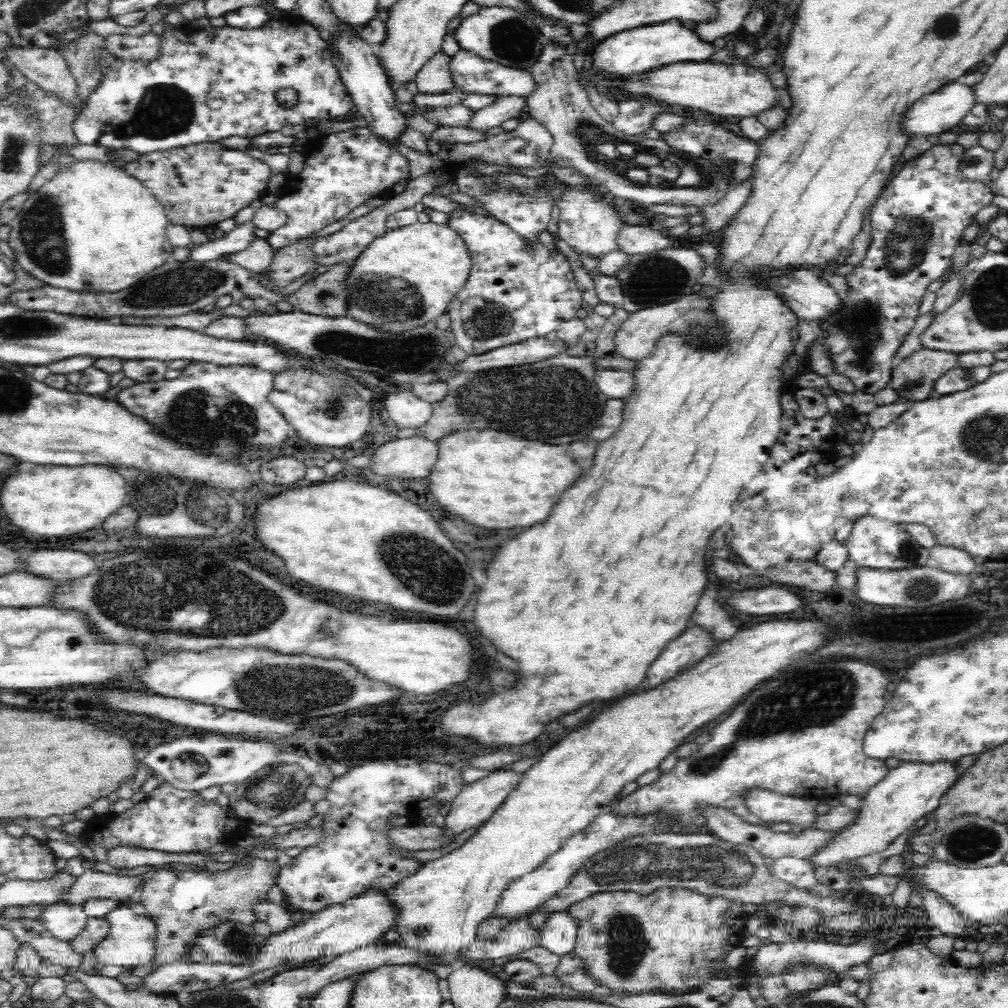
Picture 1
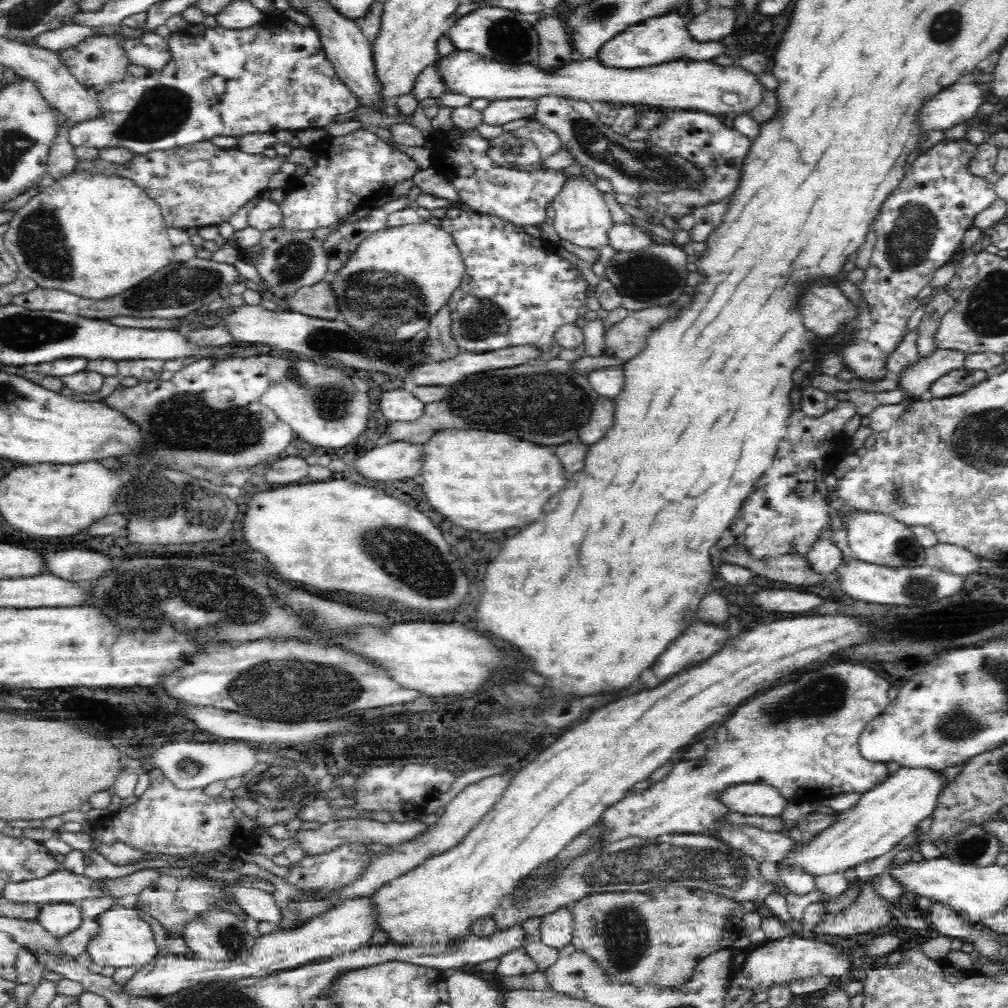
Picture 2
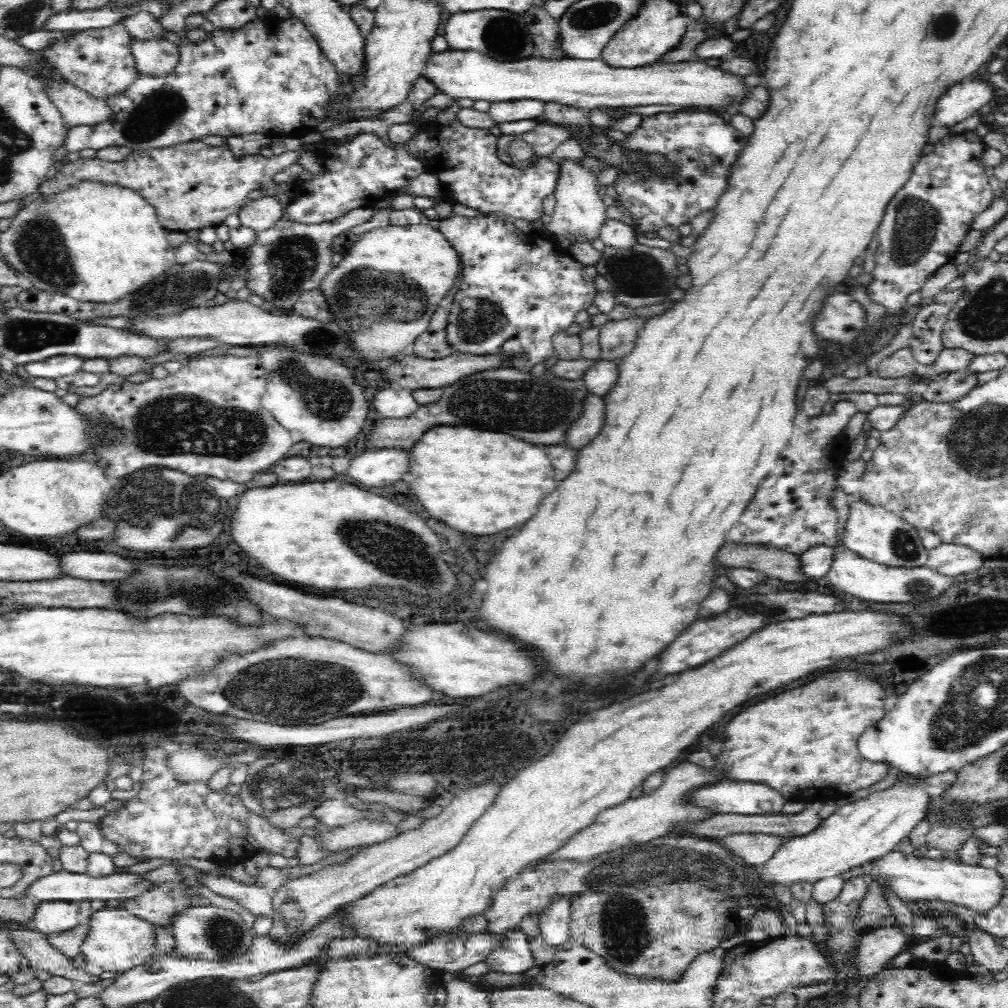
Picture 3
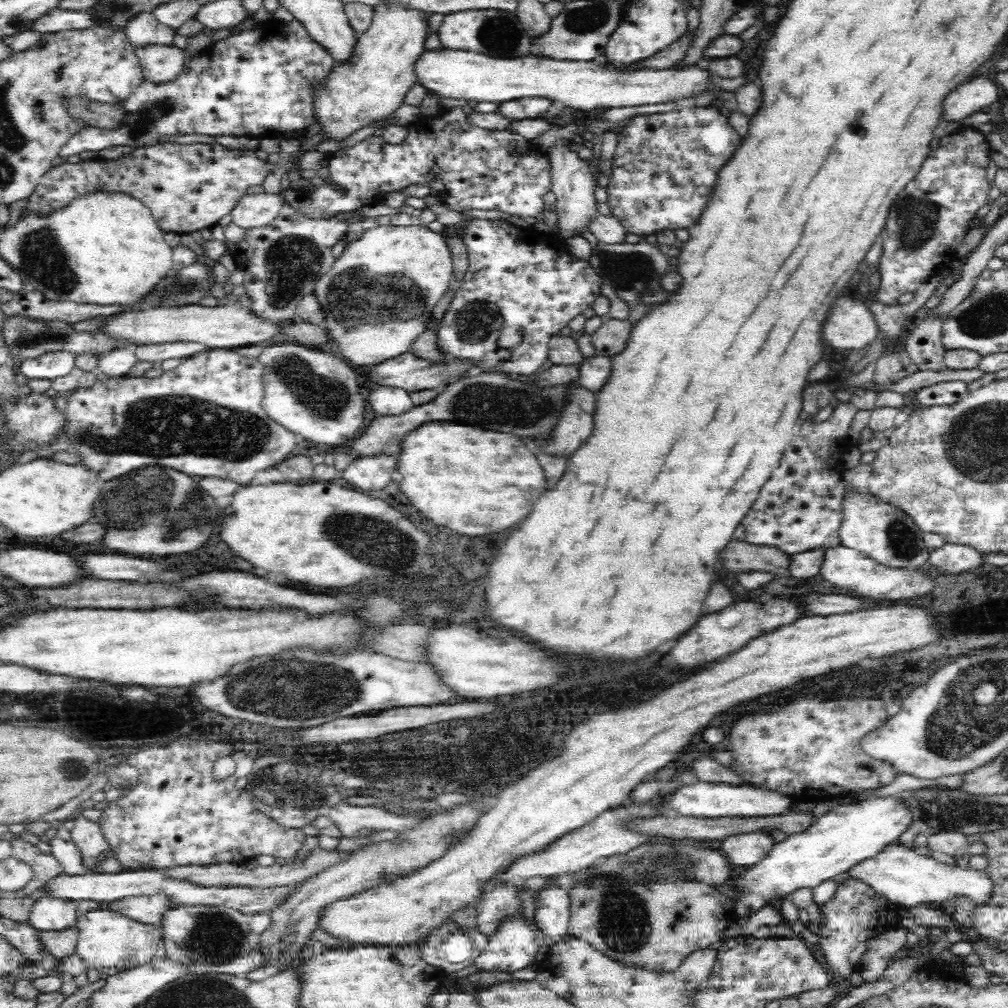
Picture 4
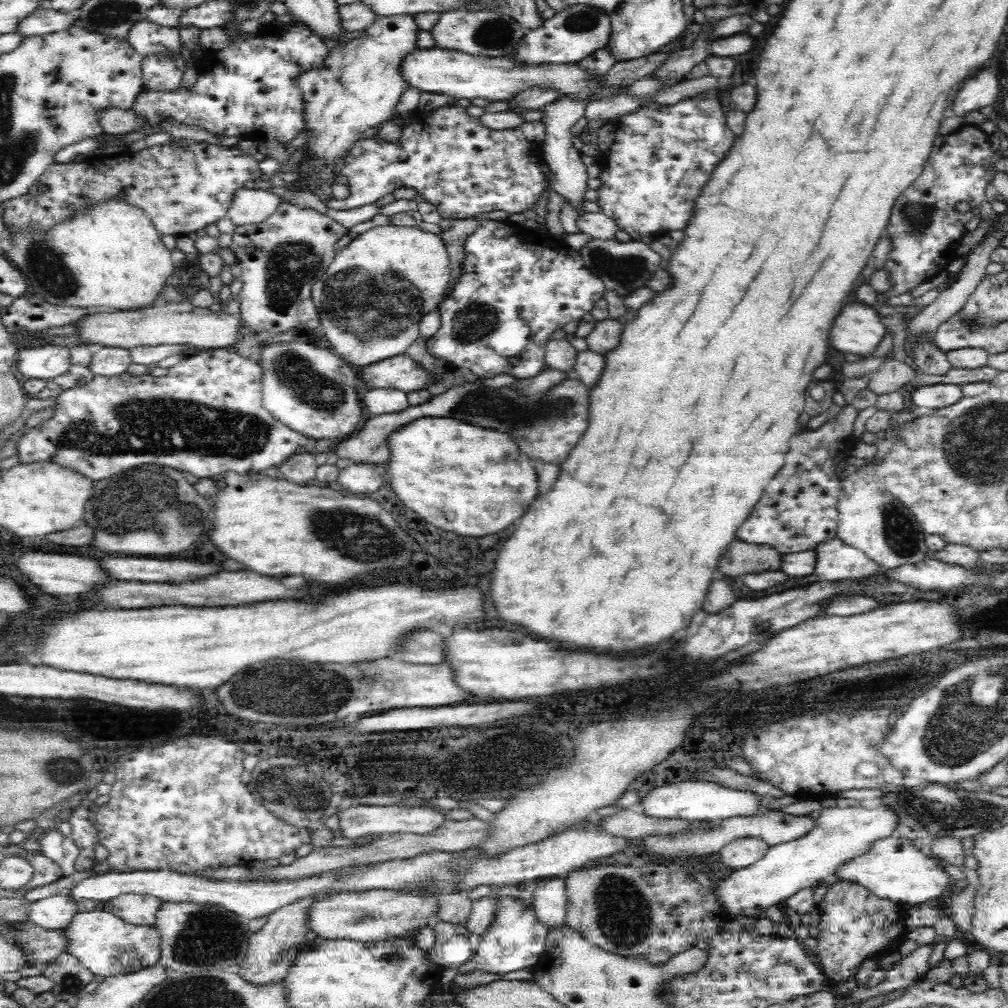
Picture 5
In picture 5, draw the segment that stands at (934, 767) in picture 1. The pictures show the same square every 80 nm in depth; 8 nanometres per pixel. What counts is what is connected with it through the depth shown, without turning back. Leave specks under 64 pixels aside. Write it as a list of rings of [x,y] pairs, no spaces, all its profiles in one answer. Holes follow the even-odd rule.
[[[884,803],[878,808],[822,808],[820,817],[813,820],[813,827],[804,836],[769,847],[760,860],[750,866],[735,869],[730,876],[717,882],[714,890],[728,916],[756,916],[761,910],[789,899],[798,890],[820,885],[821,880],[839,872],[850,860],[868,854],[874,842],[895,834],[898,824],[900,813]]]

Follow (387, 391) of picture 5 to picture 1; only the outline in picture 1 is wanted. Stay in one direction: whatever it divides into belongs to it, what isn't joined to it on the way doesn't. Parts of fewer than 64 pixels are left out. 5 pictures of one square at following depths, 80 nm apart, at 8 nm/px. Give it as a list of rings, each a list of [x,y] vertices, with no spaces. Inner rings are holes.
[[[410,392],[388,396],[384,406],[390,418],[397,424],[397,428],[402,428],[403,433],[408,429],[422,428],[432,418],[432,402],[414,396]]]

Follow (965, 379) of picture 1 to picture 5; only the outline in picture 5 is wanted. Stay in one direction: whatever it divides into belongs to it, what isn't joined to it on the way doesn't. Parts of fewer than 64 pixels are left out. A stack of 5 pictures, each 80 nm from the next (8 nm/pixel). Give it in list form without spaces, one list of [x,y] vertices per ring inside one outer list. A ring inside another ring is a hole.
[[[940,383],[915,388],[910,404],[919,410],[929,411],[952,406],[962,397],[962,385]]]

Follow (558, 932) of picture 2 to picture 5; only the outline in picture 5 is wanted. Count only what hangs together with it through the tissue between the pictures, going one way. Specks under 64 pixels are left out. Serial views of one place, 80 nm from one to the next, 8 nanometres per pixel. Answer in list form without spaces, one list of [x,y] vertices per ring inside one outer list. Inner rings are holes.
[[[543,879],[532,887],[532,905],[537,921],[550,932],[560,930],[566,924],[567,896],[564,879]]]

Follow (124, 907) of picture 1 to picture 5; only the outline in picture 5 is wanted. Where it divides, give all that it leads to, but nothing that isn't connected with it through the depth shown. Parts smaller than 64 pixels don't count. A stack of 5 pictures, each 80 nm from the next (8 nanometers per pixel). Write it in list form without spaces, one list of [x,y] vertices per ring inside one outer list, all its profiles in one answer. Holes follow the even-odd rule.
[[[104,909],[77,912],[65,929],[70,937],[66,952],[80,959],[93,974],[114,976],[130,974],[159,962],[161,954],[160,933],[156,925],[144,926],[130,924],[116,913]]]

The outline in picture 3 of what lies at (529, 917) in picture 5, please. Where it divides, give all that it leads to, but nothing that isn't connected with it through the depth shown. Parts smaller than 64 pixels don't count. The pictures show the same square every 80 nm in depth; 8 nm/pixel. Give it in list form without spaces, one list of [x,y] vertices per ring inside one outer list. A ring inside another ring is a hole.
[[[520,927],[506,932],[504,942],[490,952],[484,960],[492,972],[502,974],[524,974],[530,968],[537,966],[530,948],[530,937]]]

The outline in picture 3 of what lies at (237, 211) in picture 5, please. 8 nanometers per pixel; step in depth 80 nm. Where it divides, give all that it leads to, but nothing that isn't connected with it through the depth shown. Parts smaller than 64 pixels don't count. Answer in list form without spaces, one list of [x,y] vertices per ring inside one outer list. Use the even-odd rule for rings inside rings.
[[[262,196],[246,203],[238,212],[240,224],[256,232],[272,228],[274,223],[283,218],[283,207],[275,196]]]

